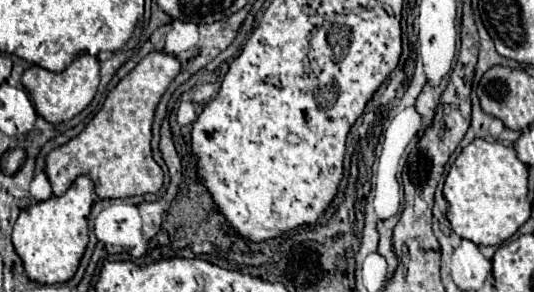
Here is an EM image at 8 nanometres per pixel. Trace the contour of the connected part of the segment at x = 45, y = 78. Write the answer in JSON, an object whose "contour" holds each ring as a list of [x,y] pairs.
{"contour":[[[87,53],[79,55],[63,73],[51,73],[43,67],[31,65],[21,77],[23,87],[35,101],[35,109],[39,109],[39,115],[49,123],[63,123],[63,121],[69,121],[75,115],[79,115],[93,101],[99,82],[100,61]]]}

